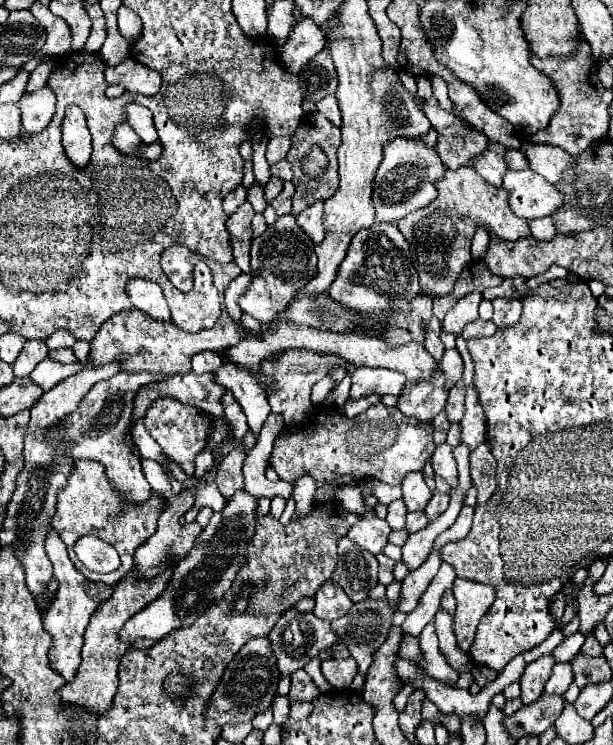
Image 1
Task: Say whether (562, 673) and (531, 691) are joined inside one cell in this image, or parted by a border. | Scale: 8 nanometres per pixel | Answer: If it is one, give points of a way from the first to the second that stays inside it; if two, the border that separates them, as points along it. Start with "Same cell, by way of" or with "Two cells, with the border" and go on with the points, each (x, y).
Two cells, with the border (543, 694), (547, 680), (550, 678), (552, 667), (555, 664)

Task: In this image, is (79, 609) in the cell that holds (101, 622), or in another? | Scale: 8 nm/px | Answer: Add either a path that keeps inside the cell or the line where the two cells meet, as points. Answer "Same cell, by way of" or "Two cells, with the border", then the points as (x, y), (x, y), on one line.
Two cells, with the border (66, 684), (71, 683), (75, 679), (80, 668), (84, 633), (88, 628), (91, 616), (106, 599), (112, 596), (113, 586)

